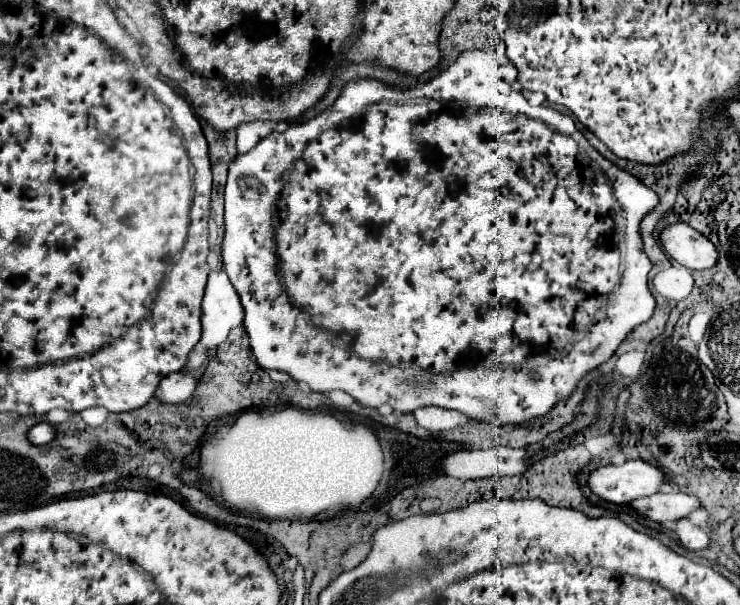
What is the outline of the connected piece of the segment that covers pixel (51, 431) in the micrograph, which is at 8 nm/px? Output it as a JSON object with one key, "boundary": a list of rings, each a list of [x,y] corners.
{"boundary":[[[41,422],[41,424],[33,426],[27,436],[29,436],[29,440],[33,440],[33,444],[41,446],[41,444],[49,444],[55,438],[55,434],[57,434],[55,426],[51,426],[47,422]]]}

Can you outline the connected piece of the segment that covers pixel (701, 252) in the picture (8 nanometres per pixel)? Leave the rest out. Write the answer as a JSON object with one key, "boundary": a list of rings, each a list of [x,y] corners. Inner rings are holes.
{"boundary":[[[673,224],[665,228],[661,242],[665,252],[685,268],[705,270],[717,264],[717,248],[711,244],[711,240],[687,224]]]}

